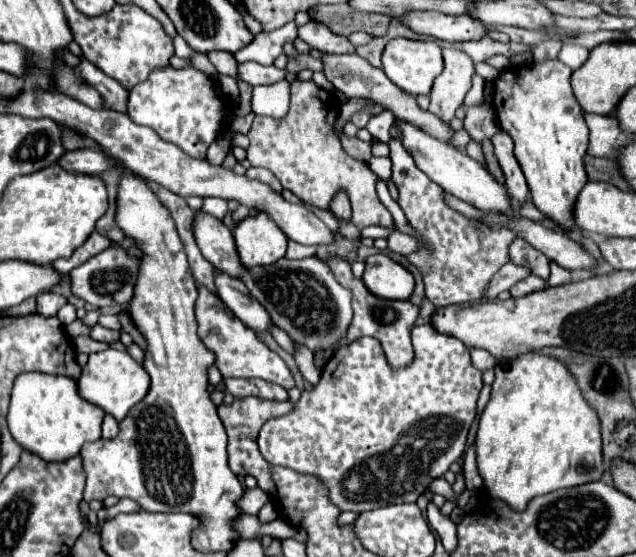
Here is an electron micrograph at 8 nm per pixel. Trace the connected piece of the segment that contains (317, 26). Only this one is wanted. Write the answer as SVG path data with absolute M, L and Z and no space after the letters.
M310 20L304 26L298 26L298 38L302 38L306 44L320 48L324 52L336 52L336 54L356 52L356 48L350 44L346 36L338 36L330 28L326 28L322 22L314 22L314 20Z

